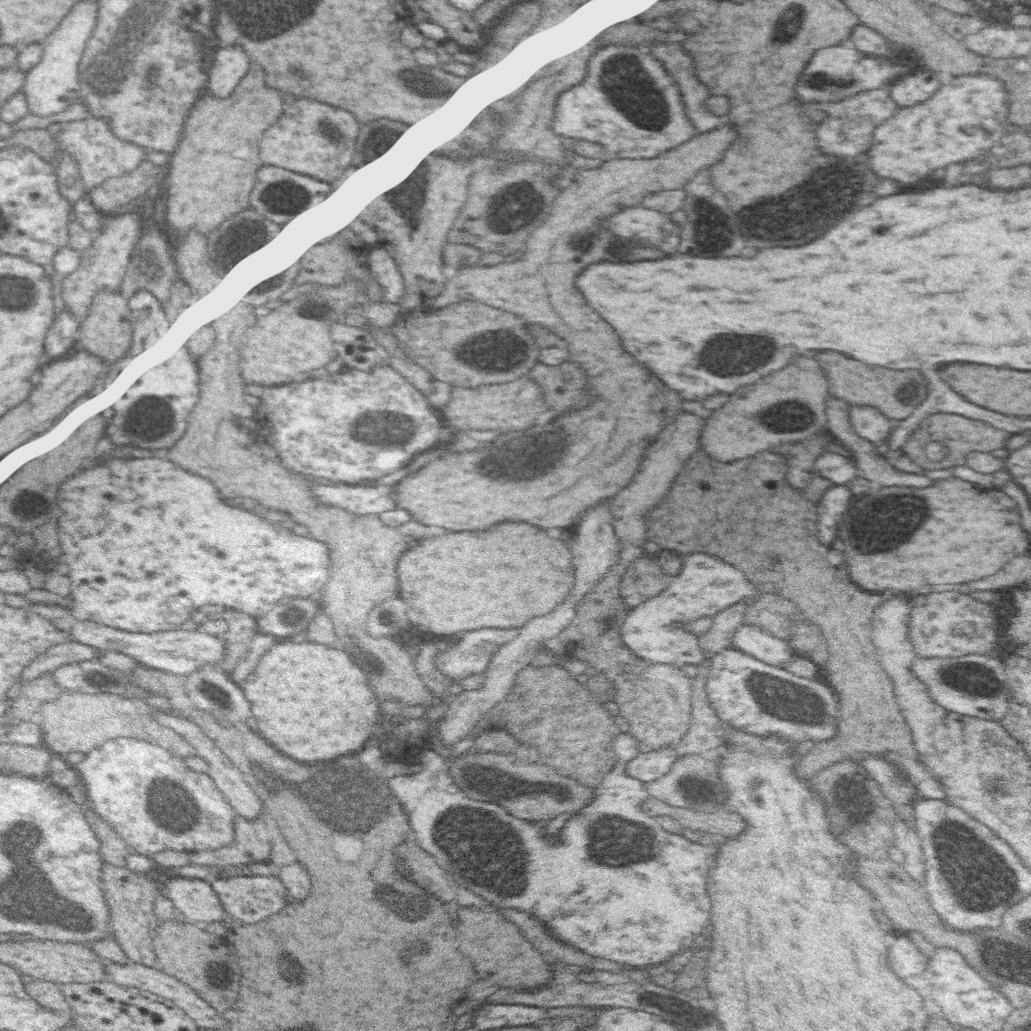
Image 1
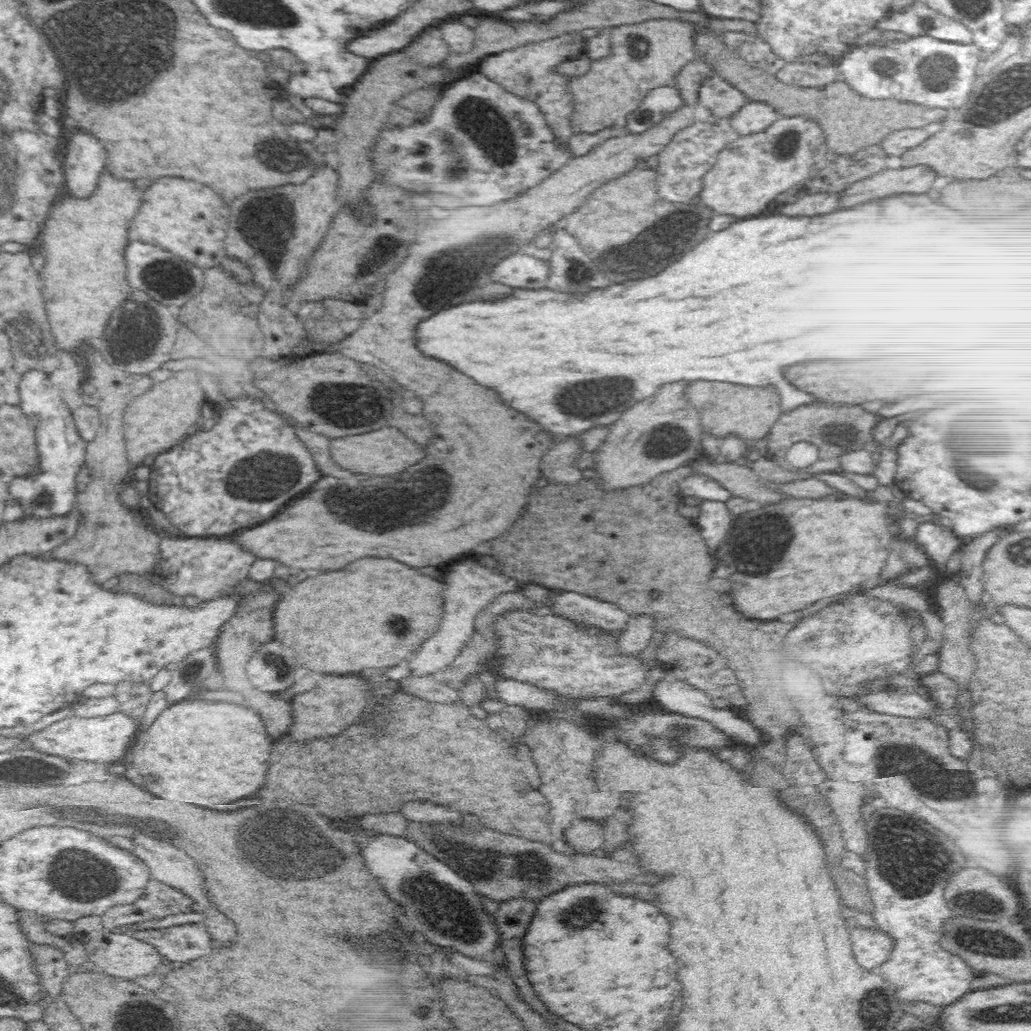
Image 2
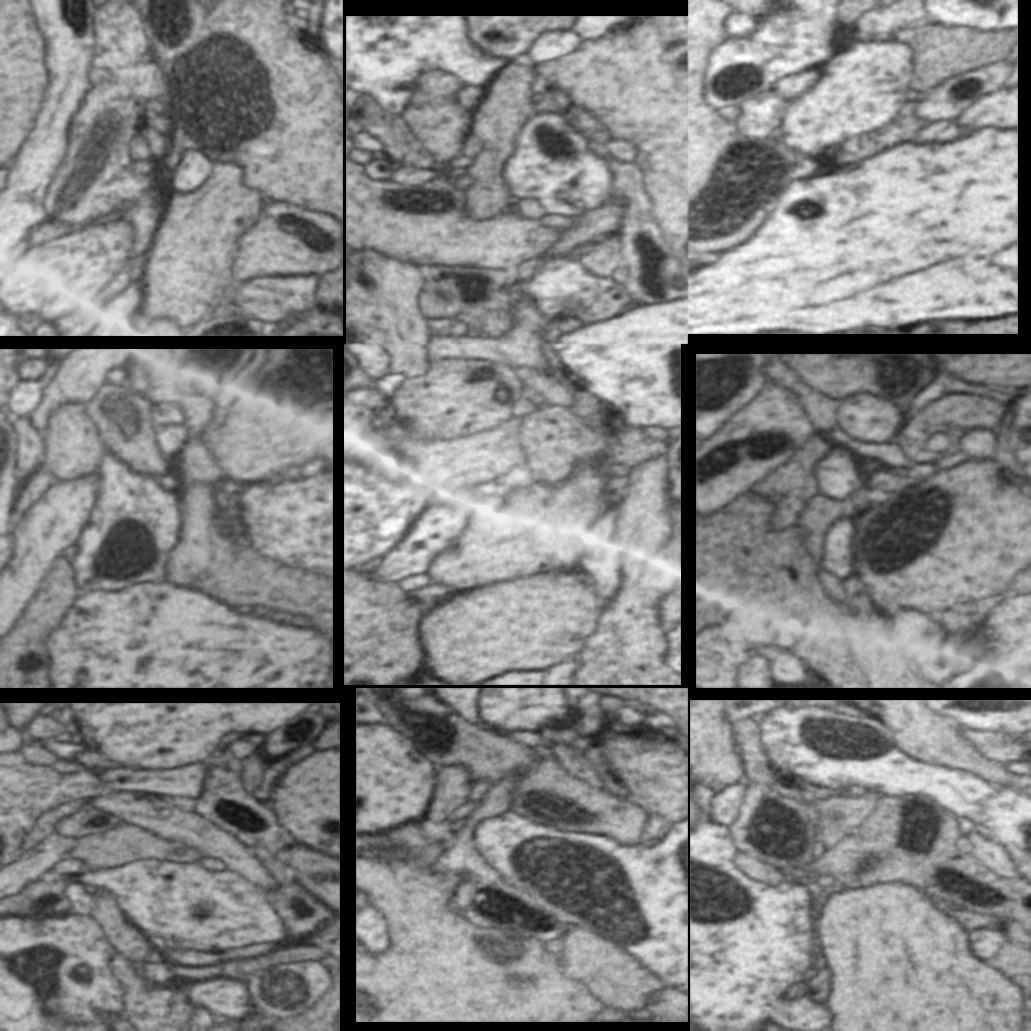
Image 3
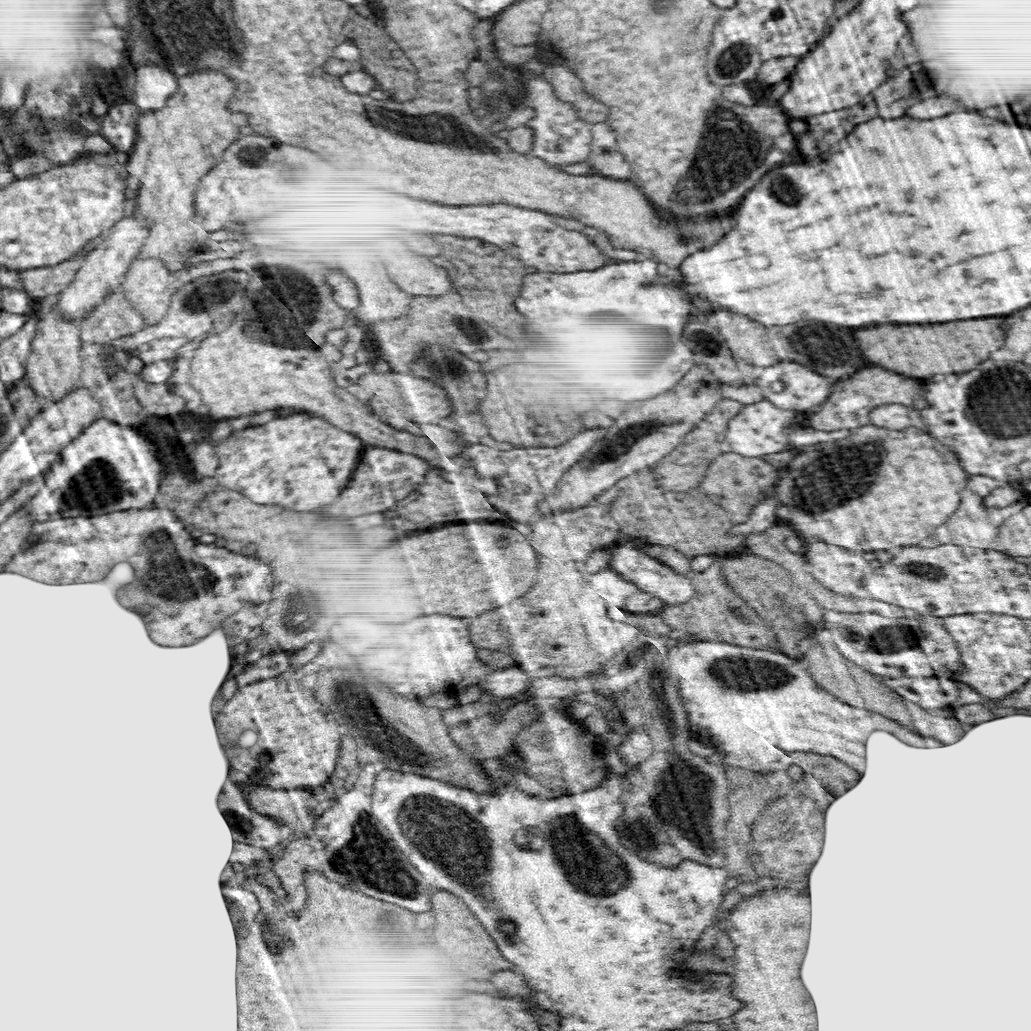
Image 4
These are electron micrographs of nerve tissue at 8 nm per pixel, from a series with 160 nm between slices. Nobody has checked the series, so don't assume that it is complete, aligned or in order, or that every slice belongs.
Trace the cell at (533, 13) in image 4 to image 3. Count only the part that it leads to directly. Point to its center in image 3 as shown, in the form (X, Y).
(496, 120)

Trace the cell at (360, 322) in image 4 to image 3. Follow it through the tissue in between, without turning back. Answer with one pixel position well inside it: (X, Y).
(381, 310)

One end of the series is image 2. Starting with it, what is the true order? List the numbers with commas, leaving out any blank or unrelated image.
2, 1, 3, 4

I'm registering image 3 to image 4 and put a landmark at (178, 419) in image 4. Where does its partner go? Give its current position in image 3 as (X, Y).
(211, 480)

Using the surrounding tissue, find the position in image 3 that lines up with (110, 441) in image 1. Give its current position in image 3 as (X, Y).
(88, 579)

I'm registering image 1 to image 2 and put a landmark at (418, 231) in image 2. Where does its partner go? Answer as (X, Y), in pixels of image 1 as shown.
(553, 183)

